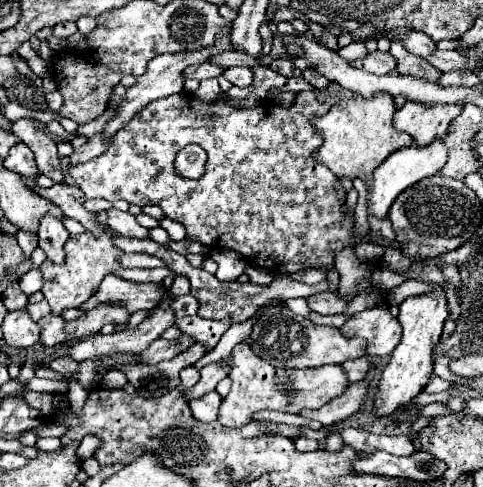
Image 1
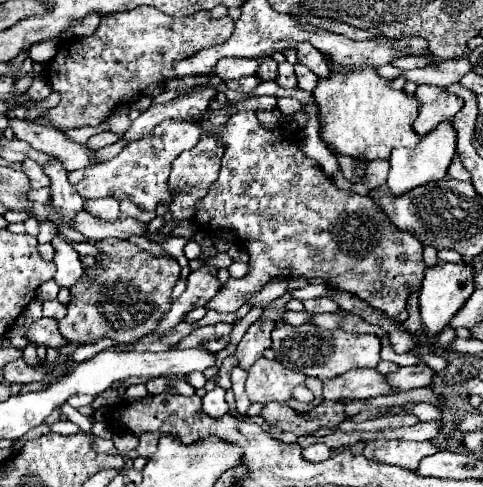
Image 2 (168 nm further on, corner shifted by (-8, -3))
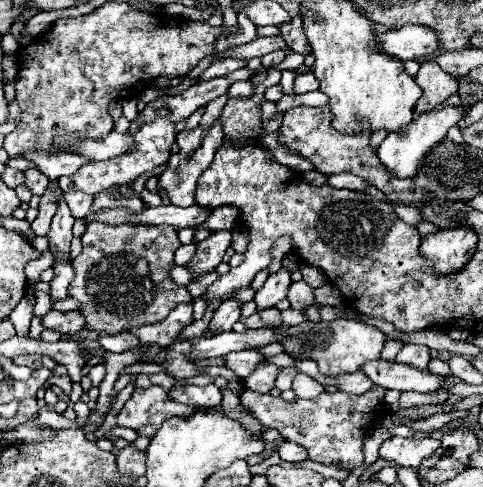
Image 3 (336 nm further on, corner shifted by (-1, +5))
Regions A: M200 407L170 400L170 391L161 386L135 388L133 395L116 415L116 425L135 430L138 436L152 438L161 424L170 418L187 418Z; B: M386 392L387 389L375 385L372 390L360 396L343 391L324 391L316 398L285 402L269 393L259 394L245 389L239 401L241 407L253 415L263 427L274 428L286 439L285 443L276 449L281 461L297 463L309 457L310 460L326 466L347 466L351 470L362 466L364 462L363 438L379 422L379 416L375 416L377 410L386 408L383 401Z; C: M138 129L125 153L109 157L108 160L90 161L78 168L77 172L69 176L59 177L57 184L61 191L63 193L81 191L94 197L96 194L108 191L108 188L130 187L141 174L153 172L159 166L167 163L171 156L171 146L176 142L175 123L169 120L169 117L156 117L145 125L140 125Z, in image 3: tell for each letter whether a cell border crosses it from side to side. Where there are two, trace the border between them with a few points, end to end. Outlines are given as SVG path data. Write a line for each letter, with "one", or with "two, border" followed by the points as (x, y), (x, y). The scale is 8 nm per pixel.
A: one
B: two, border (286, 441), (294, 441), (302, 445), (308, 456)
C: one

